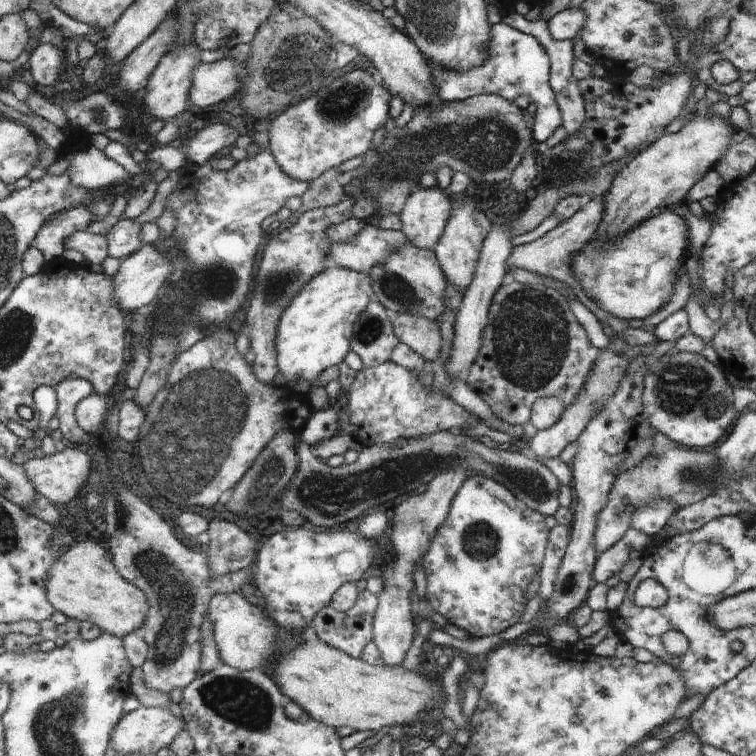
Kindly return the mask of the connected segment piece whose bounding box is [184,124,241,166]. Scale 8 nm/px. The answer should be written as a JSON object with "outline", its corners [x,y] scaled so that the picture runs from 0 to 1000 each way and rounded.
{"outline":[[[283,164],[262,172],[243,194],[245,204],[253,220],[269,220],[282,206],[299,196],[310,192],[316,175],[296,164]]]}

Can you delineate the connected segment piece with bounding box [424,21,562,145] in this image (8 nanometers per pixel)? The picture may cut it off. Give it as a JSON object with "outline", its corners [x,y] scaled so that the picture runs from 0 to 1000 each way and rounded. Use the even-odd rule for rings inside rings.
{"outline":[[[660,29],[648,34],[648,56],[646,56],[646,77],[638,87],[624,87],[616,95],[601,95],[585,90],[579,82],[563,75],[561,82],[569,90],[571,108],[577,114],[583,134],[611,135],[616,130],[653,124],[689,142],[709,138],[709,153],[702,180],[710,190],[721,188],[738,168],[743,168],[743,155],[733,119],[728,116],[726,103],[729,82],[725,70],[713,53],[683,37]]]}

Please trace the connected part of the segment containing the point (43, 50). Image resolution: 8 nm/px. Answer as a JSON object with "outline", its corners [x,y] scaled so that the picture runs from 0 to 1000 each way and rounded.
{"outline":[[[52,57],[42,67],[37,86],[49,112],[74,112],[86,90],[85,69],[70,58]]]}

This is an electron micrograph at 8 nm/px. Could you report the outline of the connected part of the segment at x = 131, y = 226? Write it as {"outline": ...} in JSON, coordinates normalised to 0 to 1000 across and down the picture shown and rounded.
{"outline":[[[159,291],[146,308],[139,312],[142,316],[142,339],[167,343],[179,336],[185,325],[185,304],[188,298],[177,291]]]}

